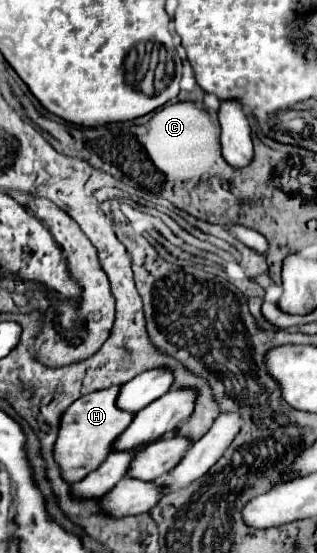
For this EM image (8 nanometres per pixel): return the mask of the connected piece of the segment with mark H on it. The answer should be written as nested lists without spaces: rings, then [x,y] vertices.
[[[109,387],[103,391],[89,393],[77,399],[73,405],[69,405],[69,409],[63,413],[61,425],[57,431],[57,441],[53,445],[53,455],[61,469],[61,477],[65,483],[81,481],[85,475],[97,469],[111,453],[111,445],[115,437],[123,433],[133,421],[131,413],[117,409],[115,405],[117,395],[119,395],[119,387]]]

